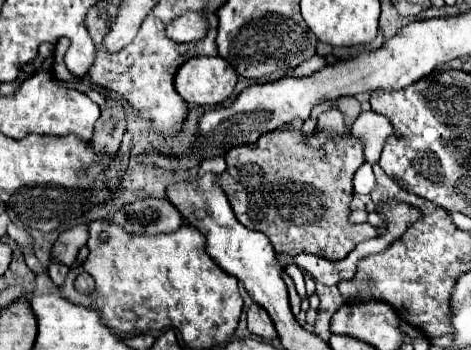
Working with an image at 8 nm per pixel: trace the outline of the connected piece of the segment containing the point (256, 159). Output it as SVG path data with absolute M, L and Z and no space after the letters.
M275 129L253 145L239 145L225 153L227 171L219 175L235 217L247 229L261 231L269 237L273 249L279 255L295 257L299 253L311 253L329 261L341 261L353 249L353 239L373 239L377 231L369 223L351 223L351 199L353 199L353 173L365 161L363 145L351 133L349 139L333 139L325 131L315 131L309 143L293 129Z

